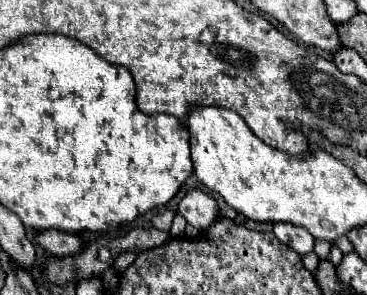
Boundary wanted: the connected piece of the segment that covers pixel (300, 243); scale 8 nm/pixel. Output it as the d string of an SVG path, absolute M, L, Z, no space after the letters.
M281 222L281 224L275 224L273 232L275 232L275 236L277 236L283 244L291 246L297 254L303 256L303 254L313 252L313 242L315 242L315 240L313 240L313 236L309 236L309 232L305 232L305 228Z

